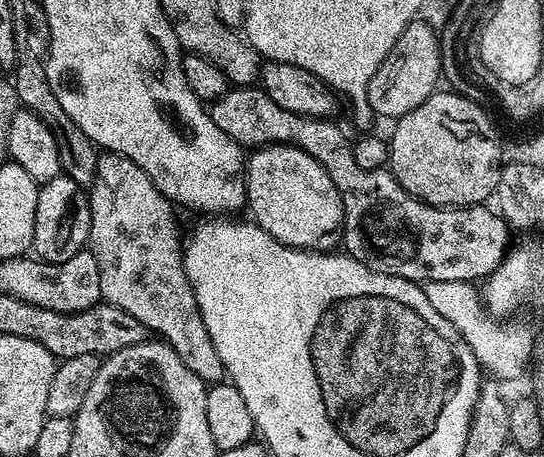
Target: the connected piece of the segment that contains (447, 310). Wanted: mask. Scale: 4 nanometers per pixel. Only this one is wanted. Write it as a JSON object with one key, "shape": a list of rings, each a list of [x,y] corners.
{"shape":[[[432,281],[423,285],[424,295],[430,304],[446,320],[450,320],[460,335],[474,352],[476,361],[480,363],[481,369],[484,369],[493,379],[501,381],[507,376],[513,376],[514,379],[523,379],[525,374],[524,362],[528,356],[528,340],[522,340],[522,332],[508,330],[506,334],[500,330],[498,320],[493,318],[483,299],[479,289],[473,284],[464,281]]]}

